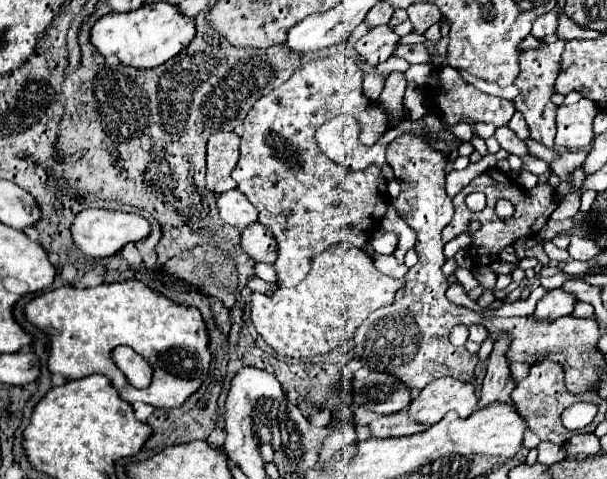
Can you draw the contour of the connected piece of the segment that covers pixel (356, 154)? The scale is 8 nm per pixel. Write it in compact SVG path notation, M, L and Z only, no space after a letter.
M342 115L342 117L334 117L334 119L328 121L326 125L322 125L322 127L316 131L316 141L318 141L318 147L322 149L322 153L324 153L328 159L332 159L332 161L336 161L336 163L340 163L340 165L344 165L344 167L348 167L348 169L364 169L364 167L368 167L368 165L376 165L380 167L383 177L390 181L395 178L385 155L390 141L394 141L394 139L398 137L398 133L424 133L424 123L422 123L422 121L402 121L398 127L388 129L372 147L362 145L362 143L358 141L358 133L360 133L358 121L356 121L354 117L350 117L350 115Z

